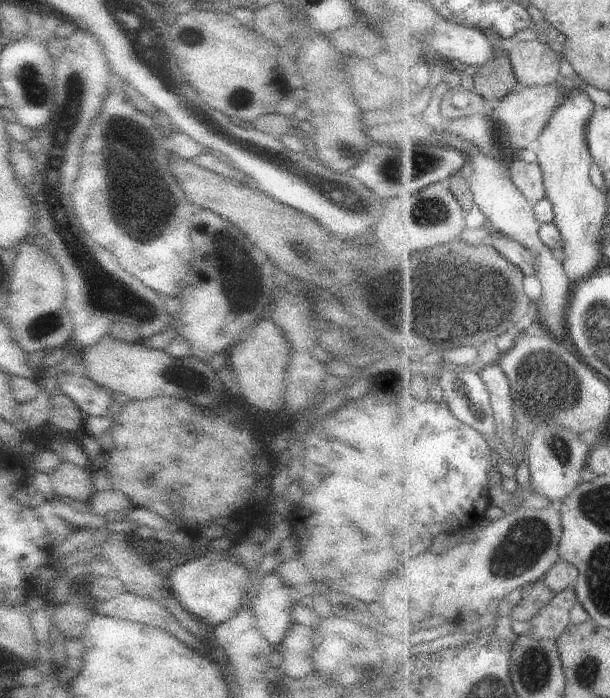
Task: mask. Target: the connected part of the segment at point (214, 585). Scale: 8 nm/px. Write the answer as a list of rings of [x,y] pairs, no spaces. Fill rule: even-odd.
[[[213,554],[196,556],[191,562],[182,564],[173,572],[170,583],[170,589],[181,606],[210,630],[235,617],[248,600],[248,596],[253,593],[245,566]]]

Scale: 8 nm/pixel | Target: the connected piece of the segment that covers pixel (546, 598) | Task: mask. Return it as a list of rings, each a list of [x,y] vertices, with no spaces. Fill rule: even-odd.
[[[543,579],[531,584],[524,589],[521,601],[511,612],[511,619],[532,620],[539,613],[539,610],[553,599],[555,593],[555,590],[544,583]]]

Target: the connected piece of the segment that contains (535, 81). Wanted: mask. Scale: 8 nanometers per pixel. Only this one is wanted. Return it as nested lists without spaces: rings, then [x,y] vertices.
[[[522,41],[509,51],[521,87],[547,85],[561,78],[562,56],[551,43]]]

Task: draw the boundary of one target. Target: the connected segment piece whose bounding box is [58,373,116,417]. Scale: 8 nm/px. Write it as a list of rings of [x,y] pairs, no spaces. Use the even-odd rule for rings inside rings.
[[[69,373],[58,375],[60,392],[66,393],[84,415],[109,415],[110,404],[116,399],[109,391],[98,386],[87,376]]]

